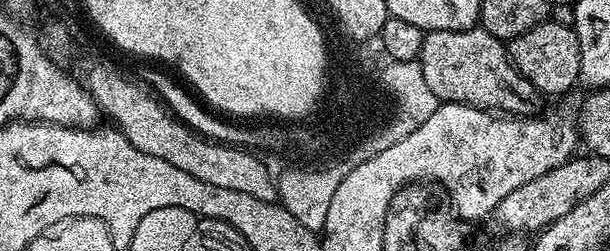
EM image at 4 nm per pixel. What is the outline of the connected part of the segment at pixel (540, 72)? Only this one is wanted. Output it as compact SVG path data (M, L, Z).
M549 20L522 32L522 36L511 39L506 46L508 57L516 65L516 71L541 95L564 94L572 85L580 82L580 45L575 30L567 21Z

